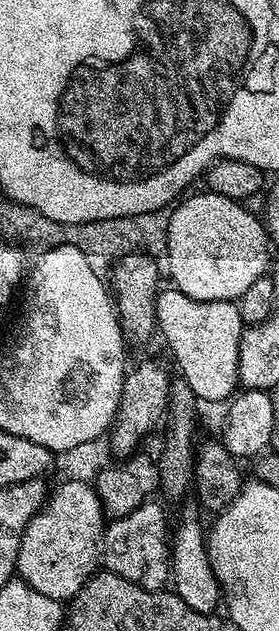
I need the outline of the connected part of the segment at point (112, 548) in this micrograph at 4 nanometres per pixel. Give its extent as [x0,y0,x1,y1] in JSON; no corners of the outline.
[100,500,170,591]

